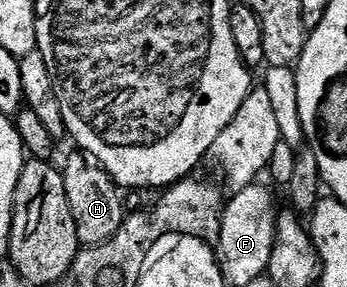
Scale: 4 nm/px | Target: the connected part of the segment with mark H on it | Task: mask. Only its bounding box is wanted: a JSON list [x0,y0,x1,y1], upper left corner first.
[61,151,124,247]

